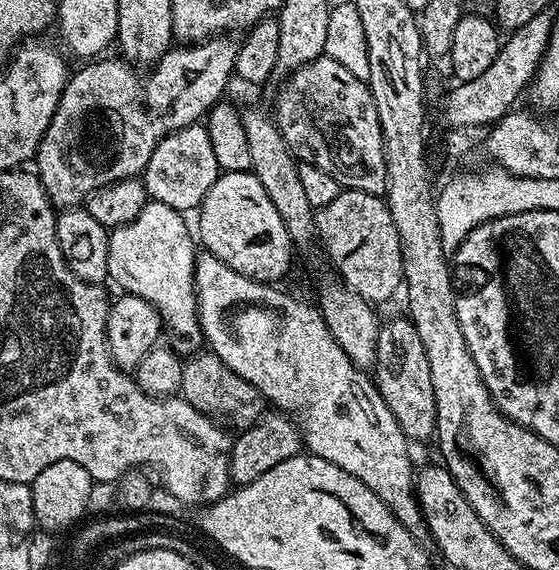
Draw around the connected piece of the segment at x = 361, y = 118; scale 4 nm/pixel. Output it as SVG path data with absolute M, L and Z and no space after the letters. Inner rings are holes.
M320 56L317 60L296 68L288 77L285 89L277 96L275 119L285 135L287 146L295 154L300 153L301 144L312 163L318 164L341 183L342 189L354 188L367 194L381 196L385 190L385 143L381 137L379 114L375 110L373 95L366 81L355 78L347 66L339 66L335 58Z

